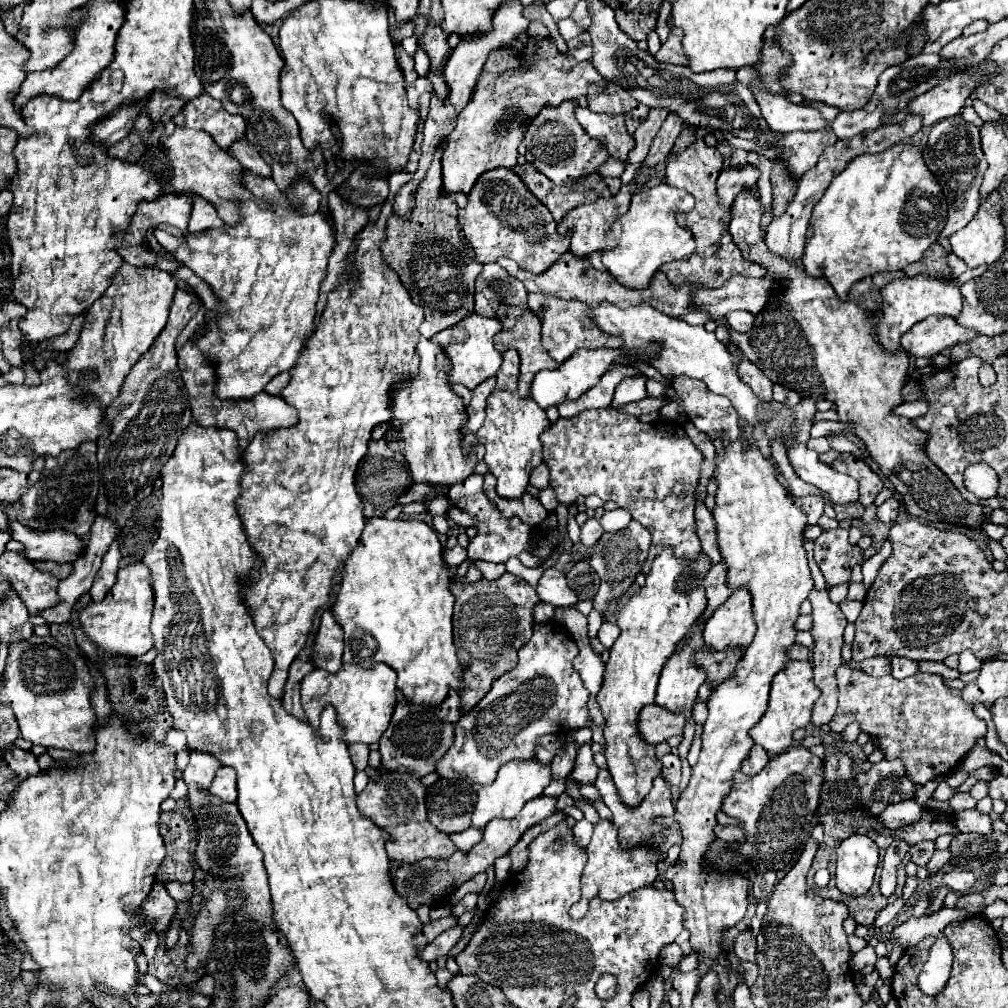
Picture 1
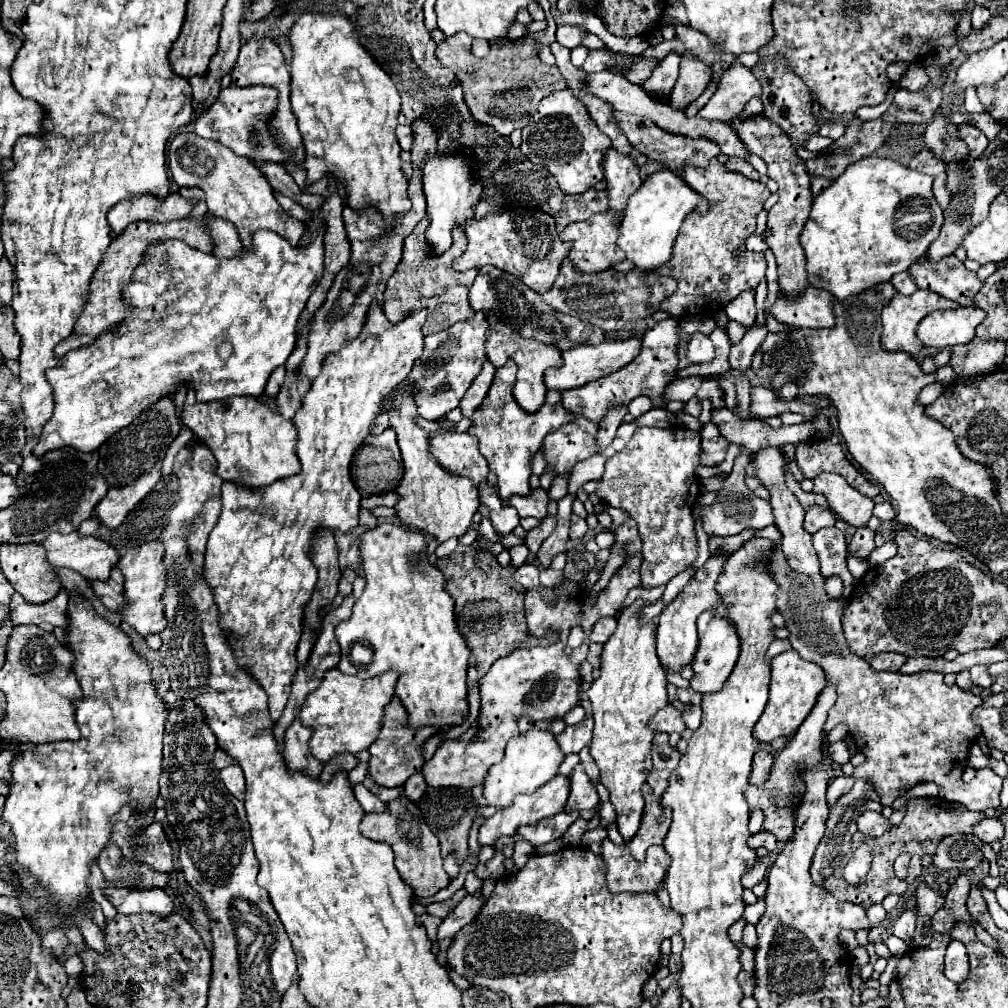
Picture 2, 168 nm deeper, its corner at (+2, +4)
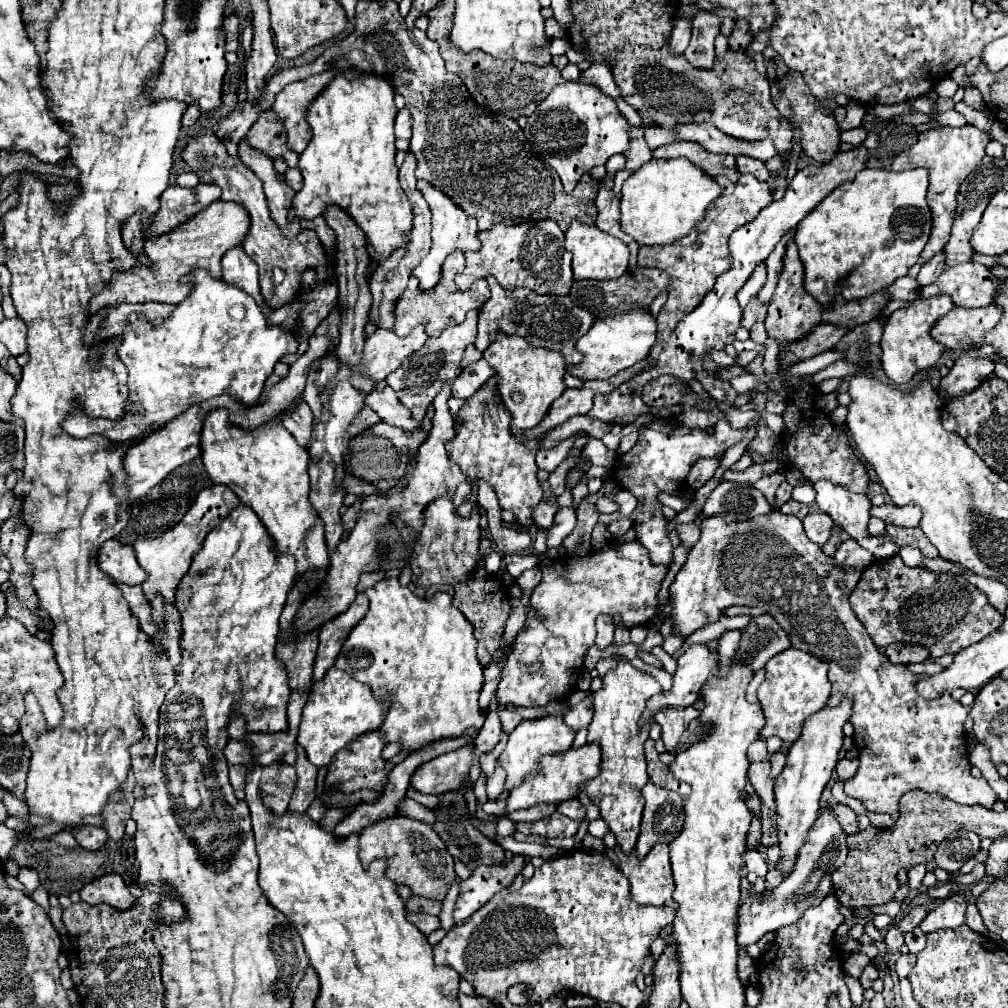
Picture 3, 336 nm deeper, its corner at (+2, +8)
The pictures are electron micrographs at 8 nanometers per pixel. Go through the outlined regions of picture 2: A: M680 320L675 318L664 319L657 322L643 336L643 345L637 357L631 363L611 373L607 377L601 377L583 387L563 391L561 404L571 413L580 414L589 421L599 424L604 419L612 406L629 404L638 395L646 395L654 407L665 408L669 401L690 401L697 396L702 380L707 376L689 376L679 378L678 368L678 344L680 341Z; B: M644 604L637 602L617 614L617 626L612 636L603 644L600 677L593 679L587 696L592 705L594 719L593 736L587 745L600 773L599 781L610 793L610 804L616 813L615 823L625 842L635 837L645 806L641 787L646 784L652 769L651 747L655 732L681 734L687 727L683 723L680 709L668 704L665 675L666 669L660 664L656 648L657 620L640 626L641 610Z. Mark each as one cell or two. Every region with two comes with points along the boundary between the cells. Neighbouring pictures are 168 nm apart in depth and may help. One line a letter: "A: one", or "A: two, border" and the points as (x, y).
A: two, border (678, 378), (664, 390), (662, 396), (668, 401)
B: two, border (668, 704), (660, 708), (648, 723), (655, 731)

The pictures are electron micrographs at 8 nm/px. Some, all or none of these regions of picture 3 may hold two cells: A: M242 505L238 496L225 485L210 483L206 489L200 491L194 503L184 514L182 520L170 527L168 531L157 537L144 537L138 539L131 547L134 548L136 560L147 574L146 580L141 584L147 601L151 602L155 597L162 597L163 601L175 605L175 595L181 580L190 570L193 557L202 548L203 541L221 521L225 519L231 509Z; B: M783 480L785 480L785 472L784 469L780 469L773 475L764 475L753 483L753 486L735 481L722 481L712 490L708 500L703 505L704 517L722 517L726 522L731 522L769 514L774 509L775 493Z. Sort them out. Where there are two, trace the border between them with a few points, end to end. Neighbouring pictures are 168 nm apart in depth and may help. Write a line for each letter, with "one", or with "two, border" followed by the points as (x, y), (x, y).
A: one
B: two, border (752, 487), (757, 488), (773, 507)

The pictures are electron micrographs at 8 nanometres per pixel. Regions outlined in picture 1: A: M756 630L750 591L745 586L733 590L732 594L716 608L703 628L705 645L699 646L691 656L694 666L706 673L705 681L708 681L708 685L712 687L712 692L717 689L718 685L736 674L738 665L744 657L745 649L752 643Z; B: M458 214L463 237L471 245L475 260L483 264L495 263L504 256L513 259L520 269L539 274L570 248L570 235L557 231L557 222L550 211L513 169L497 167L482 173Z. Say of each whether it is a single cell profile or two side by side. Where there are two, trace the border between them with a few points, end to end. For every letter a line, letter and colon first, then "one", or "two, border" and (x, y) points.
A: two, border (705, 644), (709, 644), (716, 649), (729, 646), (744, 649)
B: one

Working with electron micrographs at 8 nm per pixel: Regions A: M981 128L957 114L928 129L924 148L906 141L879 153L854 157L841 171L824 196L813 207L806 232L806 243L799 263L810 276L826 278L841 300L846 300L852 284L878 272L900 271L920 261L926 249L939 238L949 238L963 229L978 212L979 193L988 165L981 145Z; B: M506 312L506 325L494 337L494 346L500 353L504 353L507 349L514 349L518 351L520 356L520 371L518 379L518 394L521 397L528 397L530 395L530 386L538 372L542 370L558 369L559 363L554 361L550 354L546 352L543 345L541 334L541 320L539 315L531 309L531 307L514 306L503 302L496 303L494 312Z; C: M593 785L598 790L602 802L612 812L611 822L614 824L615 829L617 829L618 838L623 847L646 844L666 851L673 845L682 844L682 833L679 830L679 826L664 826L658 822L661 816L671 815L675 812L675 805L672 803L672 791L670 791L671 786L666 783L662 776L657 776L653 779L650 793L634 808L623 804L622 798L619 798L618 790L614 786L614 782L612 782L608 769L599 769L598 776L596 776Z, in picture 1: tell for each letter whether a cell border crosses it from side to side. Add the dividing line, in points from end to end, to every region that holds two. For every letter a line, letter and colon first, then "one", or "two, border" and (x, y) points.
A: two, border (922, 149), (926, 167), (940, 186), (946, 203), (946, 222), (939, 235)
B: one
C: one

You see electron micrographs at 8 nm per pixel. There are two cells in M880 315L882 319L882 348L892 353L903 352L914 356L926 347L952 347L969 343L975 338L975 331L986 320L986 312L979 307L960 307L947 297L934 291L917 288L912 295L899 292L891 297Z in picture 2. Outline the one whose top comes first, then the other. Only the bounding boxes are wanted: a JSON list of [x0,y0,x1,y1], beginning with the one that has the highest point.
[[881,288,960,356],[917,307,986,347]]

